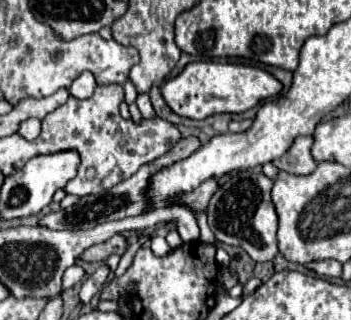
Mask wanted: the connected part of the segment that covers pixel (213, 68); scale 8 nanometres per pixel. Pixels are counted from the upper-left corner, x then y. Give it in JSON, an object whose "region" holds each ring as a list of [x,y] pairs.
{"region":[[[191,62],[185,66],[185,70],[163,82],[161,94],[169,108],[185,118],[191,120],[203,120],[213,114],[229,112],[229,114],[241,114],[253,106],[257,106],[261,100],[267,100],[271,96],[277,96],[283,90],[281,82],[267,74],[261,68],[245,66],[245,64],[233,64],[233,62]]]}

